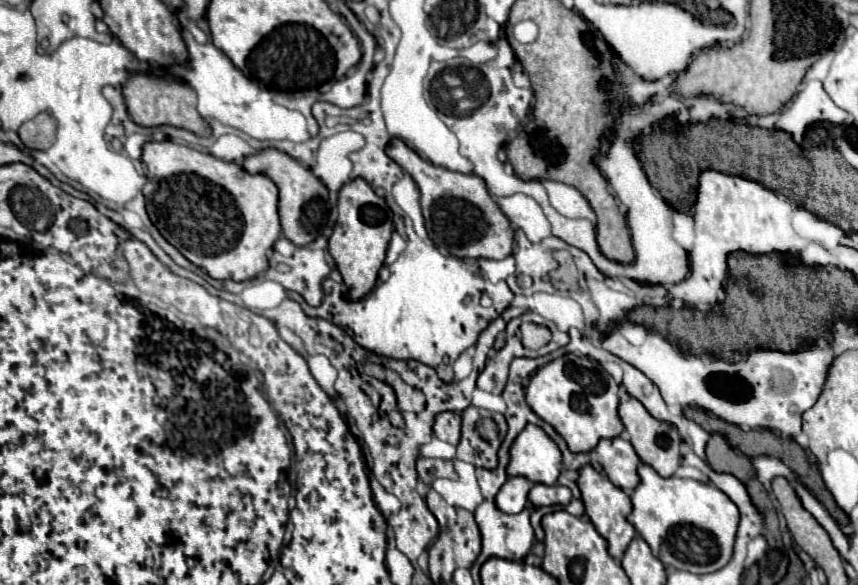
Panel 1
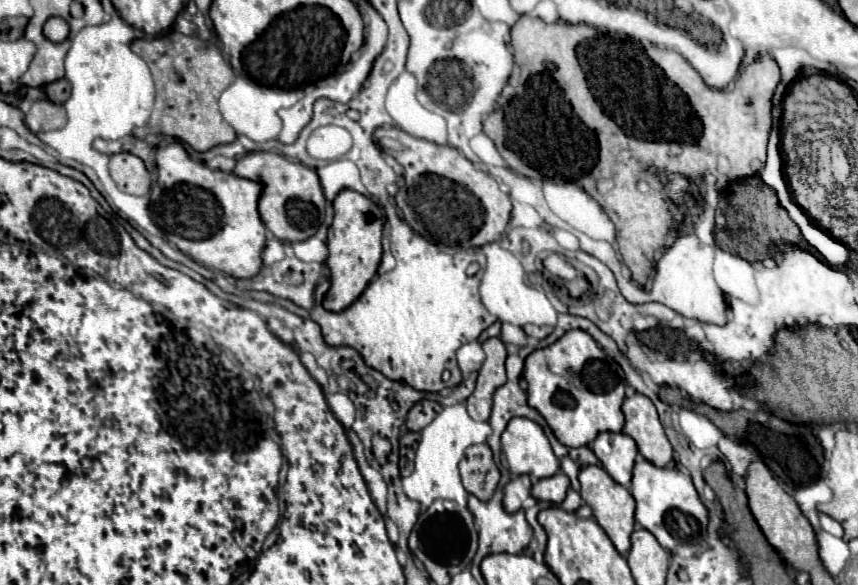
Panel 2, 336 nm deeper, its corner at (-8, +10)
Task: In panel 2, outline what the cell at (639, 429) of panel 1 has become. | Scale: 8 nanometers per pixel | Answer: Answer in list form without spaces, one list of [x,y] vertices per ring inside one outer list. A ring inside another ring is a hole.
[[[643,394],[625,398],[623,414],[625,414],[623,432],[637,442],[639,452],[659,468],[667,466],[673,460],[673,448],[665,436],[665,430],[659,422],[653,402]]]

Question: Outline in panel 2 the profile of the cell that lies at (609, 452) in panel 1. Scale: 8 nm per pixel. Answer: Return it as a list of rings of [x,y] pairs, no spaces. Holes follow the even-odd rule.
[[[603,432],[593,440],[591,450],[601,460],[603,468],[609,472],[609,476],[615,482],[619,482],[621,486],[629,486],[633,464],[635,464],[637,452],[639,452],[637,444],[631,436],[627,436],[623,432],[619,432],[619,434]]]

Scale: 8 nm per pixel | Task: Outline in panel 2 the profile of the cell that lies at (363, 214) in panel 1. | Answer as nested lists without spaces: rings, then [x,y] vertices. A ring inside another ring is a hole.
[[[341,190],[333,200],[333,208],[335,208],[335,218],[327,236],[327,246],[329,246],[327,266],[331,270],[331,288],[325,294],[323,306],[327,310],[341,312],[367,288],[371,278],[377,274],[383,254],[381,236],[383,236],[385,216],[383,216],[383,208],[373,198],[359,194],[355,190]]]

